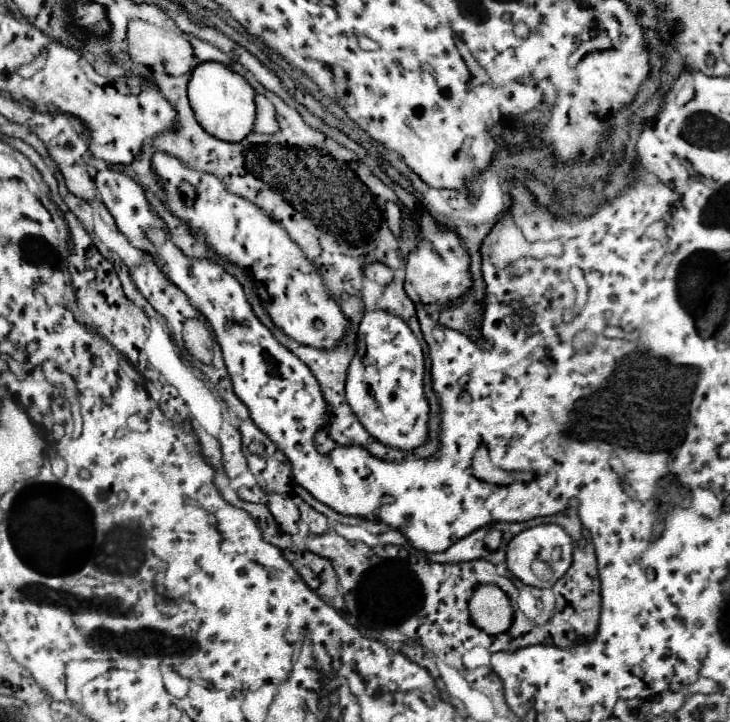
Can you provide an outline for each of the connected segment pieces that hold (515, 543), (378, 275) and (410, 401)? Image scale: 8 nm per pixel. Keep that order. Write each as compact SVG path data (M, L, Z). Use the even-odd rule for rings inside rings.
M553 523L537 525L537 527L531 527L531 529L521 531L519 535L515 535L515 537L509 541L509 545L507 545L507 569L509 569L517 579L521 579L525 585L531 585L531 587L551 587L551 585L553 585L559 577L563 577L565 571L571 567L571 551L573 551L573 541L571 541L571 537L563 531L563 527L553 525ZM555 547L561 547L561 549L563 549L563 557L561 557L561 561L557 561L557 563L553 565L553 571L555 571L553 579L551 579L549 583L543 583L543 581L539 581L539 579L533 575L531 565L533 565L533 561L537 561L537 559L543 559L543 561L551 563L551 553L553 553Z
M371 263L365 267L365 277L379 283L381 287L387 287L393 281L393 271L387 265L381 263Z
M365 311L363 321L359 325L359 335L365 341L365 355L355 355L349 371L347 371L347 401L361 421L361 425L375 435L375 439L383 445L403 449L403 451L413 451L419 445L425 445L429 439L429 403L423 393L423 373L425 373L425 357L421 343L409 329L409 325L395 317L389 315L387 311Z

